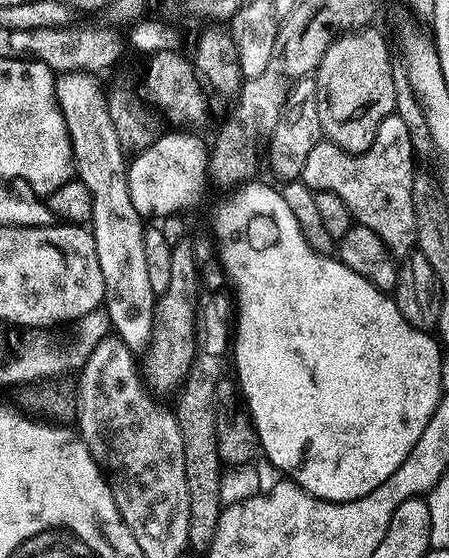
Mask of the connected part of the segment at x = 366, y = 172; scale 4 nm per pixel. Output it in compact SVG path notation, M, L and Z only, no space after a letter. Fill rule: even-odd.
M394 115L379 123L373 145L366 153L344 153L327 140L318 141L307 154L299 180L311 190L339 195L339 199L347 203L349 214L356 224L371 227L371 231L383 239L394 258L405 259L414 252L417 243L413 152L415 146L407 131L407 123Z

